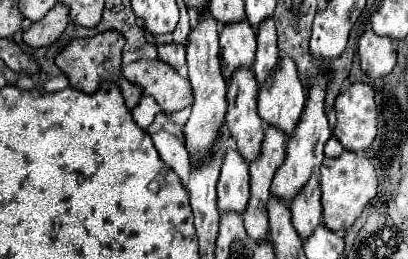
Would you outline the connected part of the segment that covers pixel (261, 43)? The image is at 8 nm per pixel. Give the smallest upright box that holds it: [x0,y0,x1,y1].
[254,18,280,84]

